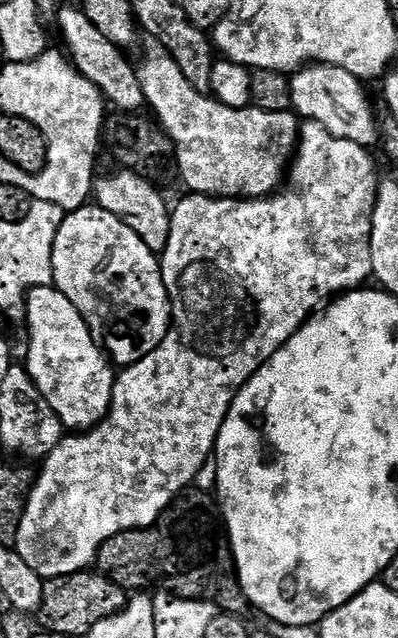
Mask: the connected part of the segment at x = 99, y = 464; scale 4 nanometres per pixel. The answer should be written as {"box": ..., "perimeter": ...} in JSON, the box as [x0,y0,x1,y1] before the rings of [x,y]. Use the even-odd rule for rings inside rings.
{"box":[16,120,380,579],"perimeter":[[[303,120],[298,134],[296,156],[288,170],[288,184],[281,191],[269,197],[253,199],[205,197],[203,193],[190,193],[178,206],[176,204],[173,206],[170,215],[168,247],[160,255],[164,287],[170,296],[170,329],[164,335],[156,351],[144,355],[144,359],[140,359],[134,365],[125,366],[115,376],[109,415],[93,429],[63,436],[61,443],[41,462],[42,473],[40,469],[34,487],[30,490],[30,497],[26,500],[26,510],[18,528],[16,542],[20,559],[24,559],[24,563],[28,563],[32,571],[36,571],[36,575],[49,579],[67,577],[73,573],[89,570],[95,564],[98,548],[108,539],[112,539],[112,535],[123,533],[125,529],[143,529],[156,523],[160,514],[174,504],[174,498],[193,486],[190,484],[197,479],[198,472],[205,465],[207,468],[214,452],[214,444],[218,442],[218,432],[236,395],[250,382],[252,375],[256,375],[259,367],[327,302],[350,292],[351,289],[365,286],[371,280],[373,265],[370,236],[380,174],[378,175],[378,169],[374,166],[373,159],[370,158],[370,152],[371,150],[365,145],[357,145],[348,139],[340,139],[332,135],[320,123]],[[214,269],[226,269],[226,277],[238,277],[238,281],[242,281],[242,285],[246,285],[246,289],[254,293],[254,297],[238,297],[238,301],[246,301],[246,309],[250,309],[250,313],[234,313],[234,297],[226,297],[226,309],[222,309],[222,293],[214,297]]]}

